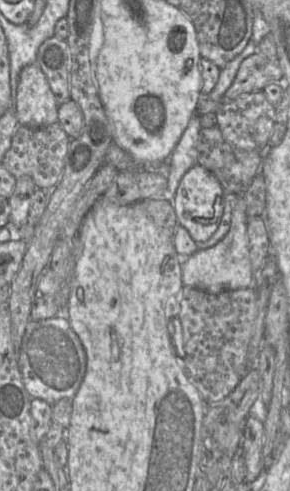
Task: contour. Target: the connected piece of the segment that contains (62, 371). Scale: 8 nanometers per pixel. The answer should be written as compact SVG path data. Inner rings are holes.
M55 316L28 322L18 352L18 364L29 395L53 405L60 399L73 399L76 395L86 373L87 355L69 319Z

